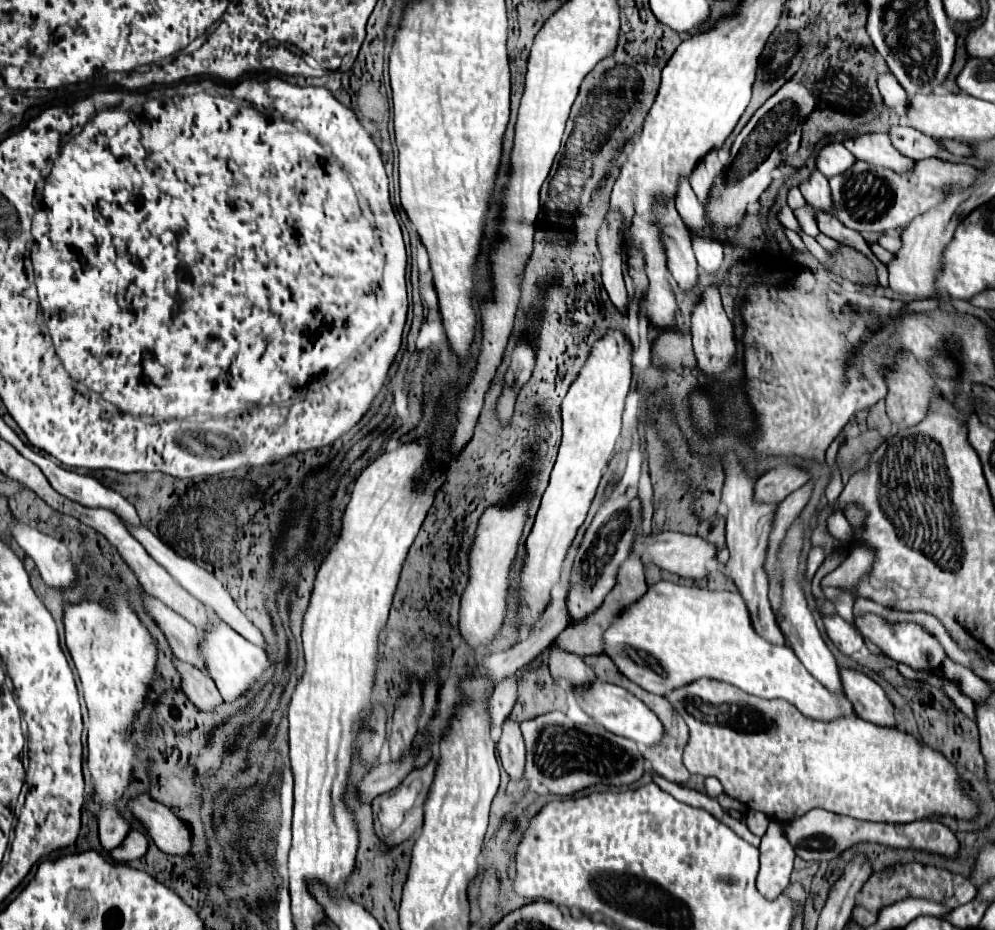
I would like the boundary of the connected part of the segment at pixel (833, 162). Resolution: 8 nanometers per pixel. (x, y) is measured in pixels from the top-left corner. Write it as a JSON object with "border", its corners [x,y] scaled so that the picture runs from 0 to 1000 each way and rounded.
{"border":[[[831,154],[821,165],[821,180],[827,184],[829,190],[851,184],[855,175],[857,175],[857,167],[845,154]]]}

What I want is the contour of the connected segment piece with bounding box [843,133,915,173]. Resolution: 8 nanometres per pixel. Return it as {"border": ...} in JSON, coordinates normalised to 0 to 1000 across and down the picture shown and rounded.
{"border":[[[869,143],[869,145],[859,145],[855,149],[849,149],[847,156],[867,173],[873,173],[877,177],[893,180],[902,186],[908,186],[918,180],[918,171],[908,169],[893,152],[891,143]]]}

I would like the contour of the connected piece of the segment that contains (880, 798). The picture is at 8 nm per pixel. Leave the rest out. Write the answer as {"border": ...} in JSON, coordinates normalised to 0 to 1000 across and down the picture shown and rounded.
{"border":[[[701,730],[694,737],[668,745],[692,782],[692,801],[688,801],[686,823],[692,831],[721,835],[727,851],[749,868],[769,874],[777,883],[791,885],[807,874],[825,868],[843,876],[883,885],[916,885],[936,876],[974,881],[984,874],[976,857],[966,851],[962,827],[936,803],[922,799],[904,784],[881,782],[857,771],[821,775],[803,767],[795,756],[783,752],[765,752],[745,741],[717,730]]]}

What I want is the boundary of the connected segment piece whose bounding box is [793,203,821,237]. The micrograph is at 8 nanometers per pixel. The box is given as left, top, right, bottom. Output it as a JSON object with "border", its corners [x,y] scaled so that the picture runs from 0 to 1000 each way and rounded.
{"border":[[[809,218],[809,223],[803,223],[797,229],[799,229],[799,235],[803,238],[803,244],[807,246],[807,251],[819,255],[821,253],[821,229],[825,229],[825,225],[817,225],[817,220]]]}

